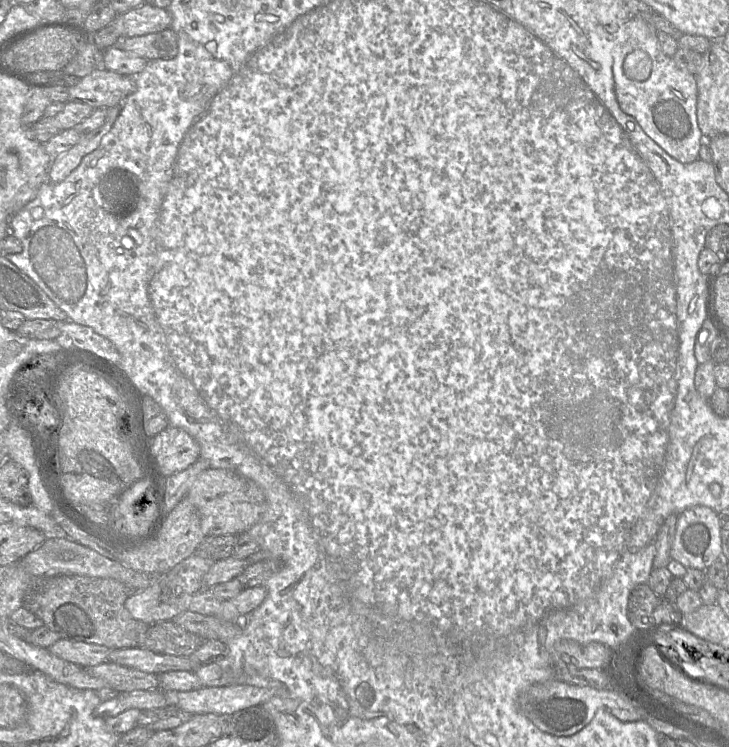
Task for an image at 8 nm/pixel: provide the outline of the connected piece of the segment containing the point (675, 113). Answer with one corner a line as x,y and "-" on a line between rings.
630,17
630,19
623,25
621,28
617,42
613,48
613,66
612,66
613,80
615,93
617,97
618,104
620,108
627,114
633,116
639,125
642,127
643,131
654,141
656,142
665,152
667,152
671,157
676,159
681,163
691,163
699,158
699,150
700,146
703,143
704,139
706,139
701,132
698,126
697,120
697,97
698,97
698,89
696,83
695,74
690,74
686,70
682,70
679,68
673,57
669,57
665,55
661,49
658,32
657,30
647,23
641,17

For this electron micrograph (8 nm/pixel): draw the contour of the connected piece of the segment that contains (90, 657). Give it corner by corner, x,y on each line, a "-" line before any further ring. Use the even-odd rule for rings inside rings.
60,638
47,648
57,657
84,668
90,668
109,660
111,649
93,643

